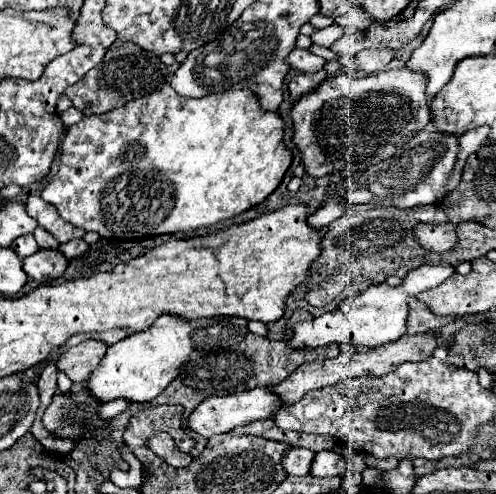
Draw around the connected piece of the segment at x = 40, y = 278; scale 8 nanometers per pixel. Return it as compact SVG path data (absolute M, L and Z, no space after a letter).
M37 250L33 256L23 258L25 274L35 282L49 282L59 278L69 260L59 250Z

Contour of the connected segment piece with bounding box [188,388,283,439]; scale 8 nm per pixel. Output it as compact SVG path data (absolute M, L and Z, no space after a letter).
M253 388L241 394L231 394L231 396L211 396L207 400L203 400L188 418L188 427L196 431L201 436L209 439L215 434L229 432L235 426L243 426L249 424L257 418L271 418L275 416L275 412L281 408L281 400L271 394L267 388Z

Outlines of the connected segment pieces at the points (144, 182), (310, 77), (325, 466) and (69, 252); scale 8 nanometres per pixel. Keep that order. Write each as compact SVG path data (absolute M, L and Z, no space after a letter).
M163 84L163 88L151 92L151 96L143 96L137 100L127 102L121 108L109 110L105 114L97 116L83 116L81 122L67 128L67 138L63 142L63 156L61 156L61 168L51 180L51 184L39 194L47 204L55 206L59 216L73 226L85 228L87 232L99 232L103 238L129 238L129 240L143 240L159 234L173 234L173 232L187 232L201 226L211 226L221 220L227 220L231 216L237 216L257 204L261 204L283 180L287 168L291 166L293 154L283 144L285 136L285 122L279 116L279 112L267 112L261 108L259 98L251 90L229 90L229 92L217 92L207 94L203 98L185 98L179 96L171 84Z
M325 70L313 72L313 74L299 74L289 82L289 94L293 100L299 100L301 96L305 96L307 92L313 92L315 88L319 88L319 84L323 84L323 80L327 78Z
M321 450L319 454L315 454L315 460L313 460L309 476L325 478L325 476L337 476L337 474L343 474L343 472L345 472L343 458L339 454L335 454L335 452Z
M69 240L65 244L59 246L59 250L67 256L67 258L75 258L75 256L81 256L85 250L89 248L89 244L85 240Z

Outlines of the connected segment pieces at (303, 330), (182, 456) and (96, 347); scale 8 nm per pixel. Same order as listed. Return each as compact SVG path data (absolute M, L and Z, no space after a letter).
M419 266L411 270L405 278L403 284L397 288L391 288L389 284L377 284L369 286L365 292L347 298L339 304L337 310L325 312L319 318L311 318L305 322L293 324L293 334L287 340L287 346L293 350L305 350L305 348L319 348L327 344L353 344L353 346L367 346L367 348L377 348L389 342L399 340L405 334L405 324L407 324L407 296L417 296L423 290L439 286L443 280L447 280L451 274L455 274L453 266Z
M155 434L155 436L151 436L147 440L147 448L151 452L155 452L159 458L163 458L169 466L187 466L193 460L189 454L181 452L175 446L175 442L173 442L173 438L169 434Z
M85 340L77 346L65 350L57 360L57 372L65 372L73 382L85 382L91 372L99 366L103 354L107 352L107 344L99 340Z

